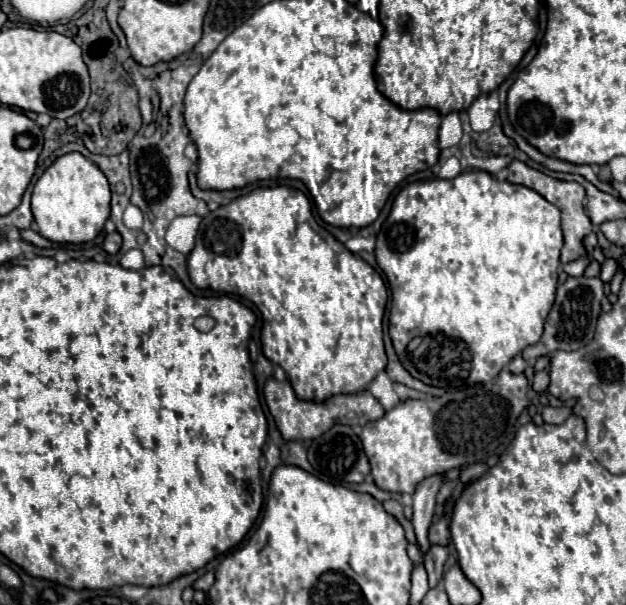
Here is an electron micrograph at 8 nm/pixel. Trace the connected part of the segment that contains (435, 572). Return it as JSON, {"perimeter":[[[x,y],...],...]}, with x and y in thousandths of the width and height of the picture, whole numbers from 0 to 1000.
{"perimeter":[[[688,902],[679,922],[679,939],[685,949],[685,969],[695,972],[701,959],[708,955],[711,942],[711,926],[714,926],[714,906],[711,902]]]}

